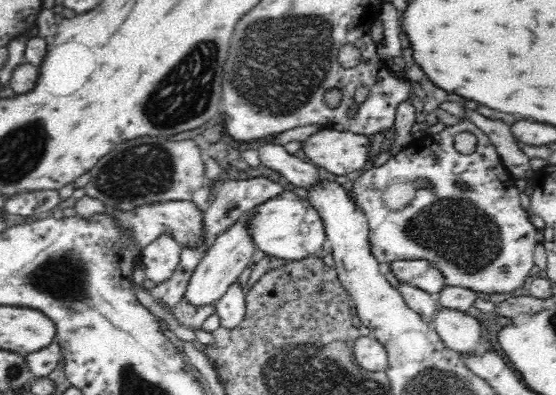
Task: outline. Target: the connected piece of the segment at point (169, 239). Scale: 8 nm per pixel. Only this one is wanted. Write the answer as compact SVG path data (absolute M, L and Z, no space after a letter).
M161 233L142 248L141 262L145 266L145 276L159 284L166 281L180 263L183 247L173 234Z

